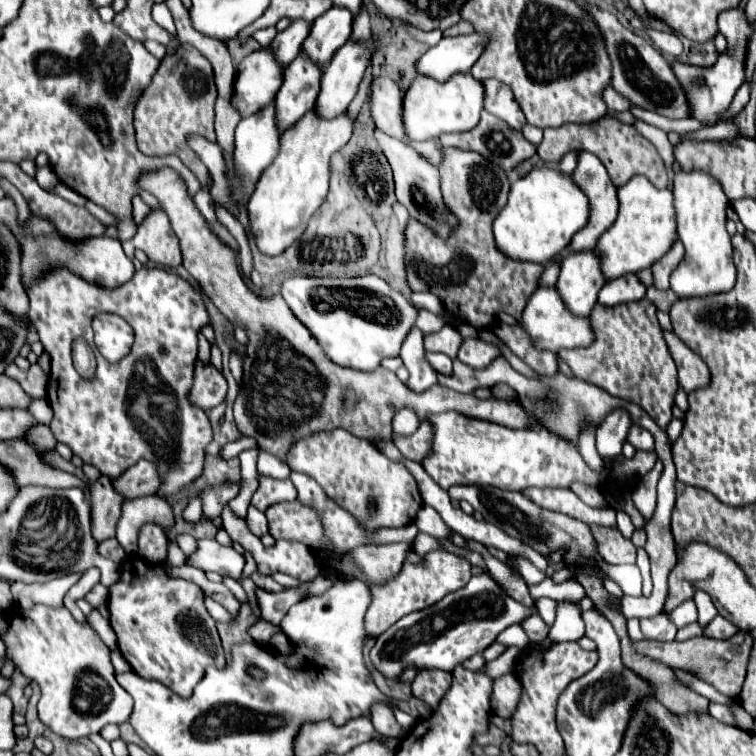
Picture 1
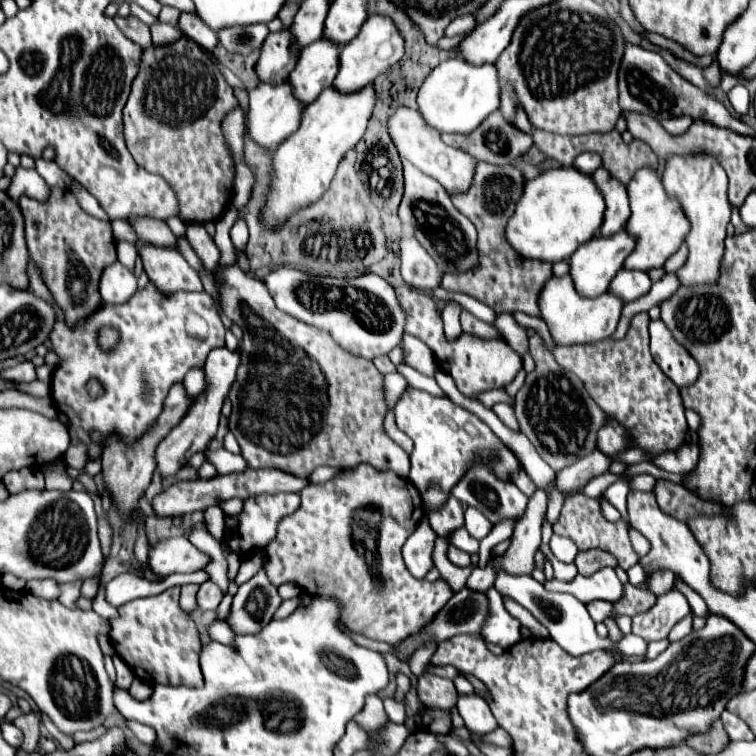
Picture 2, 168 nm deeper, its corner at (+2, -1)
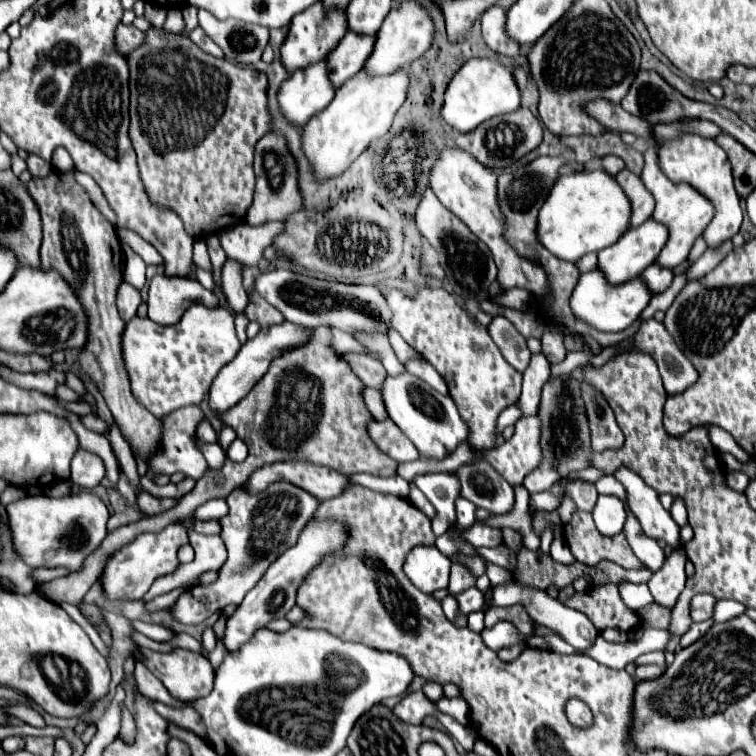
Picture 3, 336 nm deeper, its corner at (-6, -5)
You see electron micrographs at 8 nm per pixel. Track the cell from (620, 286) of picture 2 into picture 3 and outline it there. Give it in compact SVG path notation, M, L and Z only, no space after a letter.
M649 265L649 267L641 273L641 277L645 279L647 289L649 289L653 295L657 295L657 293L663 293L663 291L671 285L673 273L671 273L671 269L663 269L663 267L659 267L659 265Z

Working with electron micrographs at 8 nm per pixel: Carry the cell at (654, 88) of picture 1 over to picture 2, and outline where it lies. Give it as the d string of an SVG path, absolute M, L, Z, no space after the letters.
M627 43L625 55L619 67L619 105L623 111L635 111L635 113L645 113L655 117L657 121L669 119L669 117L679 117L679 115L691 115L693 119L705 119L717 127L731 129L739 135L749 135L755 137L755 129L751 129L747 123L741 119L733 117L723 103L713 99L711 95L703 93L689 81L685 81L681 75L677 75L659 53L645 51L637 45Z

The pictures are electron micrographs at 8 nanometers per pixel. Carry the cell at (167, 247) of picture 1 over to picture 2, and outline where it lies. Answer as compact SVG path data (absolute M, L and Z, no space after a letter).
M149 245L141 249L141 259L149 281L159 293L173 295L177 291L203 291L197 271L177 249Z

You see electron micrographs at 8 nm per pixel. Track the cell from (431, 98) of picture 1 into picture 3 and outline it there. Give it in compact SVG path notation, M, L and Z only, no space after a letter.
M469 59L449 81L445 89L445 103L439 115L453 129L469 133L491 117L515 111L519 103L521 103L521 93L515 85L511 69L503 67L499 61L493 59Z

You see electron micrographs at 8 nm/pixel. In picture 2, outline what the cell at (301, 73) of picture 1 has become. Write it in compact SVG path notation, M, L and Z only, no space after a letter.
M325 37L301 49L297 67L289 75L299 101L313 103L323 89L333 85L339 71L339 51L341 47Z

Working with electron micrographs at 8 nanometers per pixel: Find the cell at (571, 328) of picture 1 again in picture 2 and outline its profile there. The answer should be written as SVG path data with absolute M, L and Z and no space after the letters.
M563 275L563 277L551 277L547 281L539 297L539 307L541 307L541 317L549 325L549 331L555 343L575 345L575 343L595 343L595 341L611 337L613 331L617 329L623 301L609 291L605 295L587 299L575 291L575 283L571 275Z

